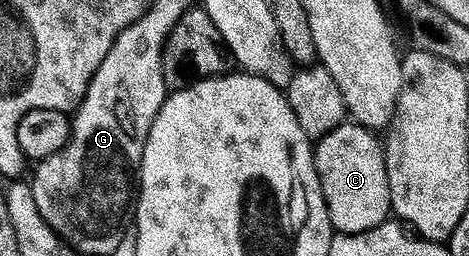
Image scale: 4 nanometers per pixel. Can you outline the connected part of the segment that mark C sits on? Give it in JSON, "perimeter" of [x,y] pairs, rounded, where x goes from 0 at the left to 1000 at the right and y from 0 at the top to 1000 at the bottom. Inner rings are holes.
{"perimeter":[[[740,469],[676,543],[667,574],[670,652],[704,871],[719,910],[785,902],[834,848],[823,590],[817,559],[797,539],[804,539],[800,512]]]}

